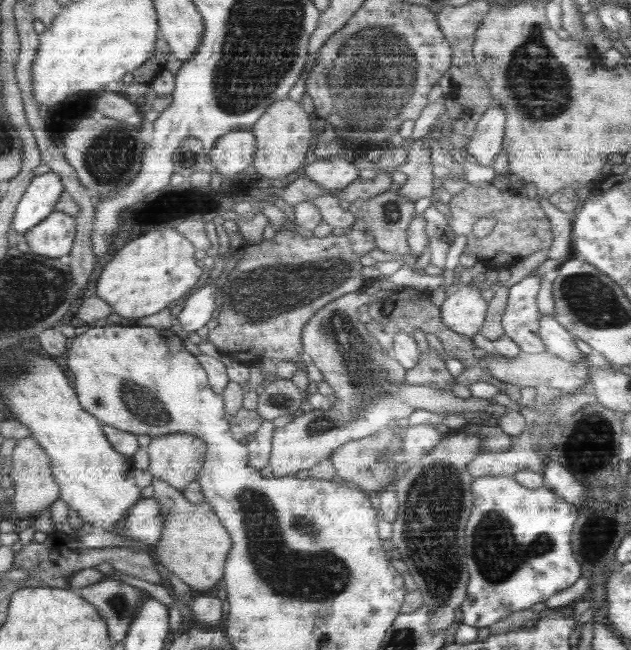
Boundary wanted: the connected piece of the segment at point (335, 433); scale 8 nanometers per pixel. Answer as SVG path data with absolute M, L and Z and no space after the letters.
M354 292L350 295L342 296L340 299L333 300L332 303L322 307L316 315L307 322L307 325L301 329L303 351L312 358L316 368L324 376L324 381L334 390L334 396L330 396L332 408L328 410L305 409L301 416L294 417L292 422L283 427L275 427L271 443L271 455L269 465L272 467L275 477L295 475L300 470L308 470L316 466L324 459L330 458L334 451L344 447L346 443L353 440L362 439L366 436L372 436L374 433L387 427L394 419L408 419L408 416L414 410L428 410L428 412L476 412L484 411L488 406L486 399L479 399L471 396L463 399L456 396L448 389L432 388L428 385L409 384L406 378L408 370L402 364L398 364L396 357L392 352L381 348L372 333L364 330L364 324L358 322L358 308L362 304L372 302L372 296L366 293Z

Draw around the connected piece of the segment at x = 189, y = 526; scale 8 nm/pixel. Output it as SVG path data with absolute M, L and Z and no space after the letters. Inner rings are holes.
M154 479L152 486L153 498L161 502L162 514L165 514L165 529L161 532L156 550L158 563L188 584L194 593L212 589L224 574L224 562L233 544L229 532L222 526L209 503L193 504L162 480Z

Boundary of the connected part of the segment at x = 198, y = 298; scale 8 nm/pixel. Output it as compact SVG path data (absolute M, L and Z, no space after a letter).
M211 282L200 286L198 291L185 298L184 308L178 314L175 323L180 324L182 330L188 332L194 332L194 330L206 326L206 322L210 322L215 309L215 300L212 300L212 296L216 294L216 288L220 287L221 284Z

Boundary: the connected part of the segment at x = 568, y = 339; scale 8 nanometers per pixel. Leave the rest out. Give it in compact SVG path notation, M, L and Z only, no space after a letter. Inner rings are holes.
M542 314L540 335L545 348L568 362L575 363L582 355L574 343L574 336L568 332L552 315Z

